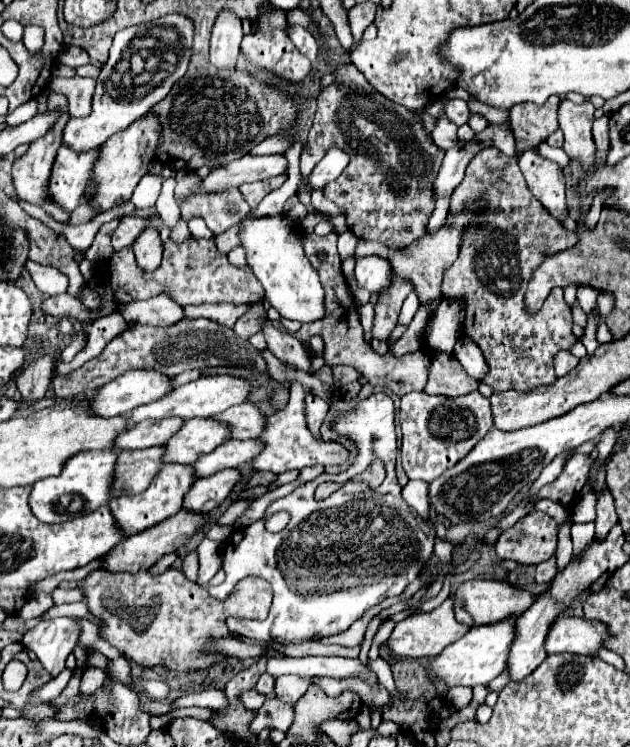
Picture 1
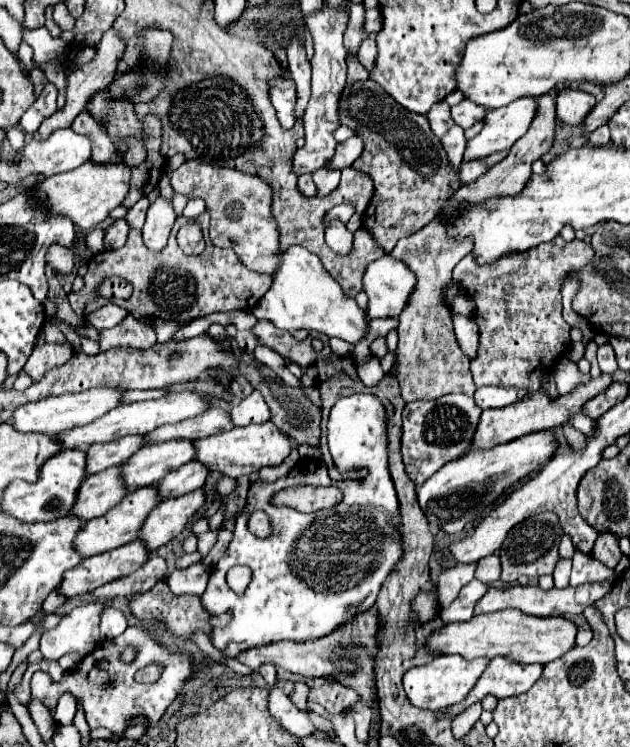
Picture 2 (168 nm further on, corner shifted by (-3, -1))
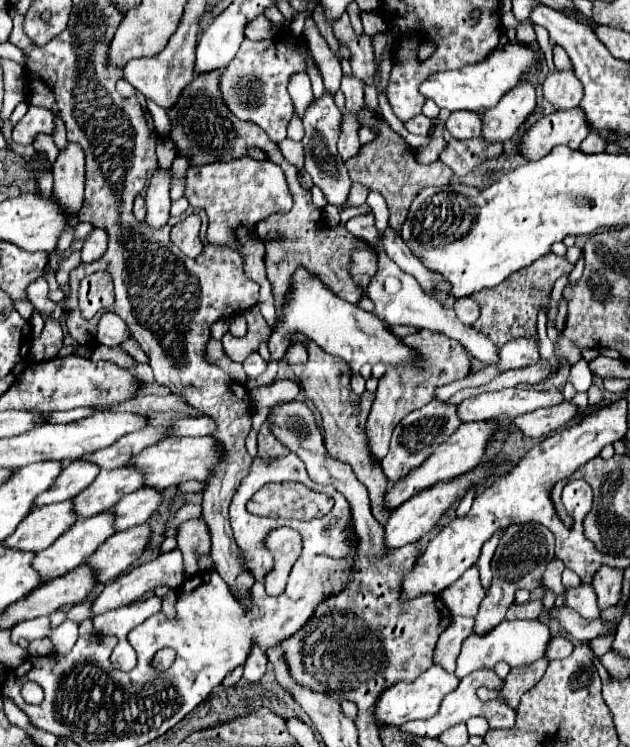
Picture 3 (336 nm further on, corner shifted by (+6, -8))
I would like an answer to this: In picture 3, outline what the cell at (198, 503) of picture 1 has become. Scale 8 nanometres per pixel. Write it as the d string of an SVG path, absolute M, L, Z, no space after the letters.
M150 524L132 526L132 530L122 530L112 534L90 558L88 566L96 572L98 582L106 582L124 574L150 544Z

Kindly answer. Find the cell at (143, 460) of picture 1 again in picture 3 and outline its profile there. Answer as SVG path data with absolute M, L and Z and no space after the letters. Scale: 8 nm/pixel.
M72 500L48 504L34 508L24 522L16 528L12 536L4 540L6 546L18 548L18 550L32 550L40 552L48 548L68 526L74 526L78 522L76 512L72 510Z

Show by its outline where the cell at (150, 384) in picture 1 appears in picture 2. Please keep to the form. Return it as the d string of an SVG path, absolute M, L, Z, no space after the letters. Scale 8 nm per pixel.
M105 387L101 389L89 389L83 393L67 393L67 395L59 395L59 397L45 397L33 403L25 403L21 407L15 409L13 417L11 417L11 425L17 431L23 433L41 433L41 435L57 435L57 431L65 431L69 427L77 427L81 423L91 423L93 419L101 417L105 411L111 411L113 407L121 405L121 395L125 391L109 391Z

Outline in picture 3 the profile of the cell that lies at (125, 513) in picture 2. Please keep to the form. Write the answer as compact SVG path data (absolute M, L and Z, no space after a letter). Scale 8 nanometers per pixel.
M106 510L106 512L100 512L92 518L84 518L84 520L78 520L70 530L66 530L54 544L50 544L46 550L42 552L36 552L34 556L34 562L32 566L40 572L42 580L52 580L52 578L58 578L74 568L78 568L80 564L84 564L88 560L88 554L92 554L92 550L96 550L96 546L104 544L110 536L112 536L112 512Z

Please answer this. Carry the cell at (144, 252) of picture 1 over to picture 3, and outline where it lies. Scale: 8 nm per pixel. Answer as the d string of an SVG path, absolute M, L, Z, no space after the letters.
M166 170L152 176L146 188L146 220L148 226L160 228L168 224L170 218L170 178Z

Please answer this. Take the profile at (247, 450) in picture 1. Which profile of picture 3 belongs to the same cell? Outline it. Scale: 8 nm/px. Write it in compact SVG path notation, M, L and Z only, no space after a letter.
M144 486L132 494L126 494L112 512L116 514L116 530L126 530L136 524L146 522L162 504L162 492Z

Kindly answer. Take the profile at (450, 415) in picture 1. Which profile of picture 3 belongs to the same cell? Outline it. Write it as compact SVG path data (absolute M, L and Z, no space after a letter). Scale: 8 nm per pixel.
M432 400L424 408L420 408L416 412L410 412L408 416L404 416L398 422L398 426L394 428L394 434L392 434L390 452L380 462L382 468L384 468L384 474L388 476L390 482L400 482L400 478L404 478L412 470L416 470L416 466L420 466L420 462L428 460L428 456L434 452L434 448L438 444L442 444L446 438L450 438L450 434L456 432L456 428L462 424L456 410L458 410L456 404Z

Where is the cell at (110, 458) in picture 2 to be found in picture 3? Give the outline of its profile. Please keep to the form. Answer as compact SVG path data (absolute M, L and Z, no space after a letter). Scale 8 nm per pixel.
M84 458L70 462L56 478L54 486L36 498L36 506L46 506L46 504L76 498L76 494L88 488L88 484L98 476L98 472L100 468L94 466L94 462L88 462Z

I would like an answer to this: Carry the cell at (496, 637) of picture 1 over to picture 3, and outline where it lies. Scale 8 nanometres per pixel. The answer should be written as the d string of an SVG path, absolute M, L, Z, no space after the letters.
M434 664L432 668L422 672L416 680L412 680L412 682L396 682L388 690L384 690L378 704L374 706L376 722L386 724L386 726L402 726L408 720L430 718L432 714L436 714L436 710L440 710L440 702L444 700L444 696L450 694L452 690L456 690L458 684L460 684L460 678L446 672L442 666Z

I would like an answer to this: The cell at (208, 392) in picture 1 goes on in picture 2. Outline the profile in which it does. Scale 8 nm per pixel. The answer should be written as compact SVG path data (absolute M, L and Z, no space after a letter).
M185 391L185 393L167 393L165 397L155 399L155 401L141 401L141 403L115 407L113 411L107 411L105 415L95 419L93 423L63 431L63 433L55 435L55 439L61 443L63 449L85 449L93 443L107 443L107 441L115 441L115 439L125 437L125 435L149 433L149 431L153 431L153 429L157 429L165 423L177 423L177 421L189 419L193 415L199 415L207 407L209 407L207 401L199 393L189 393L189 391Z

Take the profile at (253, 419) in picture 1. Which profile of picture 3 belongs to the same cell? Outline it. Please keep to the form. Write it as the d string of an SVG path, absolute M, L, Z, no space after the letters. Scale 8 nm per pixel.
M146 426L142 430L122 436L112 446L108 446L104 450L96 450L94 454L88 454L84 458L90 462L96 462L100 468L106 468L106 470L118 468L118 466L128 464L136 454L140 454L140 450L144 450L144 446L154 446L156 442L162 442L164 438L168 438L168 428Z

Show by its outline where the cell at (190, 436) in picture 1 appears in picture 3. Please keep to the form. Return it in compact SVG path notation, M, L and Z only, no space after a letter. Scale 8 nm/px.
M136 466L102 470L96 480L76 496L74 510L80 518L90 518L94 514L110 510L116 504L116 498L122 498L140 486L144 486L144 474L140 474Z

